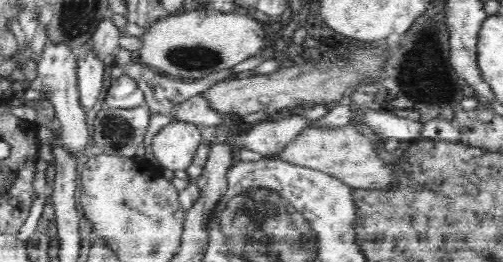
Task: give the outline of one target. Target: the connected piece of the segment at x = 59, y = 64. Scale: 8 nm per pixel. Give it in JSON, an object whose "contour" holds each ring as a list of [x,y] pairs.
{"contour":[[[47,39],[41,58],[38,61],[38,72],[35,78],[25,83],[26,90],[37,90],[41,96],[48,98],[53,104],[56,118],[61,123],[61,136],[70,152],[83,152],[89,134],[87,133],[86,110],[81,102],[78,81],[78,55],[66,42],[53,42]]]}

